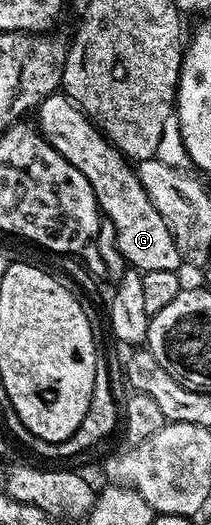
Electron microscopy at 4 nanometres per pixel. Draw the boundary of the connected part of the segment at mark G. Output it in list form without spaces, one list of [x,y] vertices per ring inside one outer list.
[[[57,93],[46,97],[35,108],[35,115],[35,126],[45,141],[58,149],[58,153],[62,153],[62,157],[66,157],[66,161],[70,161],[70,165],[74,165],[74,169],[78,169],[82,177],[90,181],[90,189],[94,189],[101,216],[108,219],[110,225],[114,225],[119,252],[125,262],[142,273],[155,270],[177,272],[183,262],[180,251],[166,220],[147,196],[137,175],[137,168],[124,158],[123,153],[88,120],[87,115],[67,95]]]

